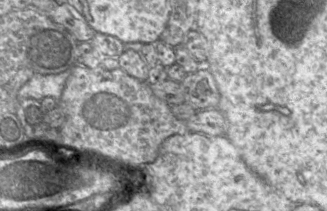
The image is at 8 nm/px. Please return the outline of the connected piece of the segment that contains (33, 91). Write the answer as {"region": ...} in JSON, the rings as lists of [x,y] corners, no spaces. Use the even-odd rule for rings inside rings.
{"region":[[[71,70],[58,74],[35,73],[17,92],[17,99],[36,99],[53,97],[60,99]]]}

